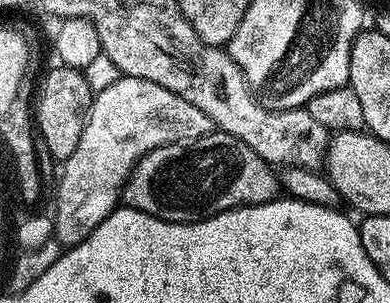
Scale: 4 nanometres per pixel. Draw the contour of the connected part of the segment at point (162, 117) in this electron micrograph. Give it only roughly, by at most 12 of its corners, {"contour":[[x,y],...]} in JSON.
{"contour":[[121,76],[95,93],[60,166],[53,237],[83,242],[134,165],[211,126],[200,108]]}

